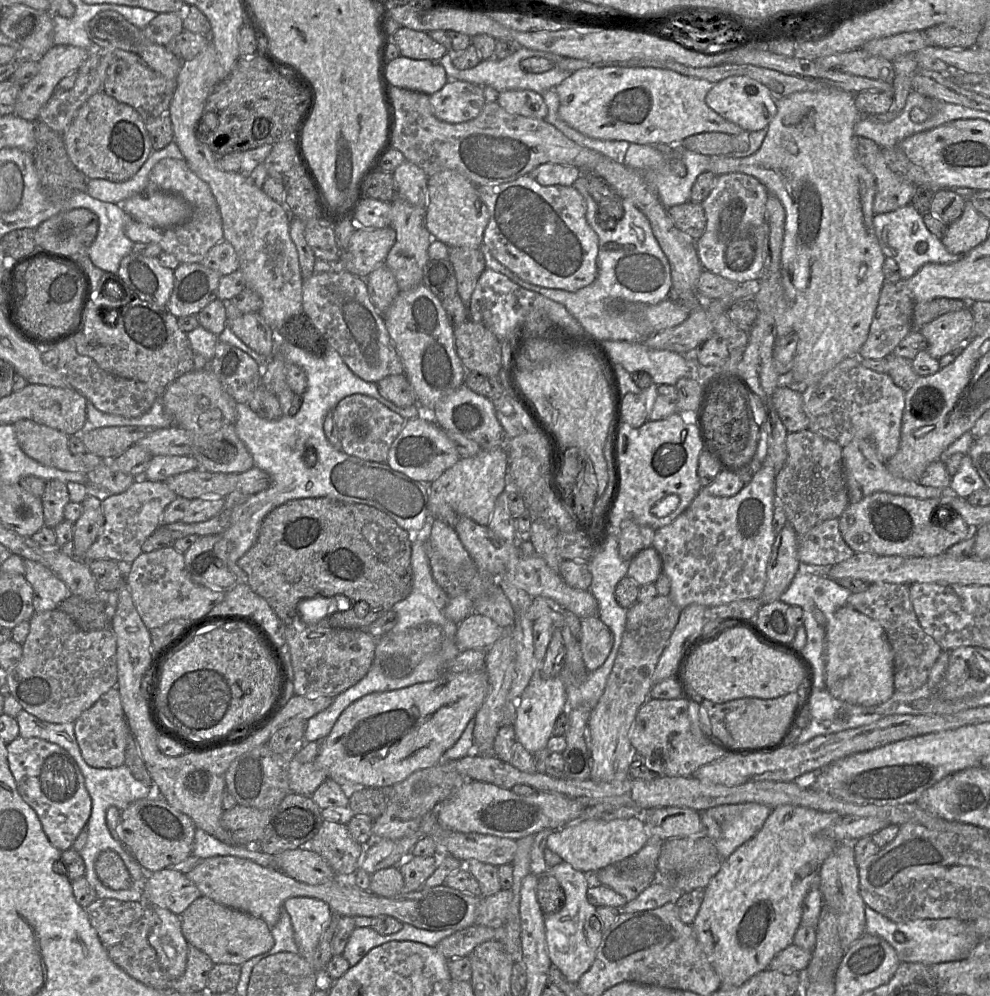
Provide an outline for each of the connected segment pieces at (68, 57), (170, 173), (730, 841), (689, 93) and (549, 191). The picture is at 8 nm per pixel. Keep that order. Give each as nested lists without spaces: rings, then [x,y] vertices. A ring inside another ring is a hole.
[[[54,44],[39,60],[37,74],[22,87],[15,102],[13,114],[29,121],[38,120],[41,108],[55,92],[59,82],[67,75],[78,71],[87,57],[88,51],[83,48]]]
[[[165,158],[159,161],[150,172],[148,189],[145,191],[179,195],[191,205],[193,214],[184,224],[167,229],[153,228],[133,219],[125,227],[125,234],[134,243],[156,243],[164,253],[174,255],[180,264],[190,264],[201,263],[209,250],[224,239],[216,199],[209,185],[190,169],[185,159]]]
[[[748,802],[718,805],[700,814],[720,823],[722,834],[714,845],[724,860],[759,831],[771,812],[772,808],[767,805]]]
[[[593,65],[588,68],[581,68],[567,78],[565,78],[559,85],[556,86],[556,92],[559,97],[559,117],[566,122],[569,126],[579,131],[580,133],[594,139],[600,140],[623,140],[630,144],[640,145],[676,145],[694,134],[702,132],[721,132],[729,135],[738,135],[744,130],[712,110],[706,103],[706,95],[715,83],[705,79],[694,78],[686,76],[669,69],[661,69],[654,67],[623,67],[617,65]]]
[[[528,174],[511,182],[477,186],[477,194],[489,213],[483,244],[496,260],[519,278],[540,287],[568,292],[576,292],[595,280],[599,239],[587,222],[583,196],[572,185],[543,186]]]

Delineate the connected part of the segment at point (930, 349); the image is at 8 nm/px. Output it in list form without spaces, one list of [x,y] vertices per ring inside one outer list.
[[[970,308],[943,314],[919,330],[926,338],[926,351],[935,359],[950,353],[972,338],[974,316]]]

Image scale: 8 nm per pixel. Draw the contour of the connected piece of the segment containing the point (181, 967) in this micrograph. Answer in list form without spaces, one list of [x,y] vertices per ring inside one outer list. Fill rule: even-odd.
[[[164,908],[153,909],[156,923],[148,935],[149,944],[155,950],[164,974],[177,979],[185,970],[189,948],[181,930],[180,917]]]

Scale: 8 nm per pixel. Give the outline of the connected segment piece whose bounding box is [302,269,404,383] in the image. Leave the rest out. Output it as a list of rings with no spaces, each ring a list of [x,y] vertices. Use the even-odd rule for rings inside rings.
[[[343,269],[313,273],[303,280],[302,312],[349,369],[364,381],[377,383],[387,376],[404,374],[402,361],[392,344],[383,315],[370,299],[365,279]]]

